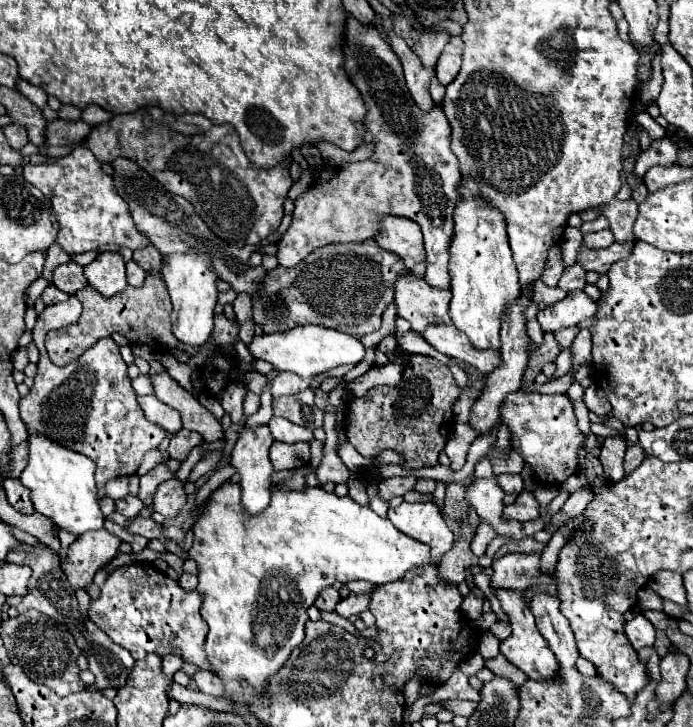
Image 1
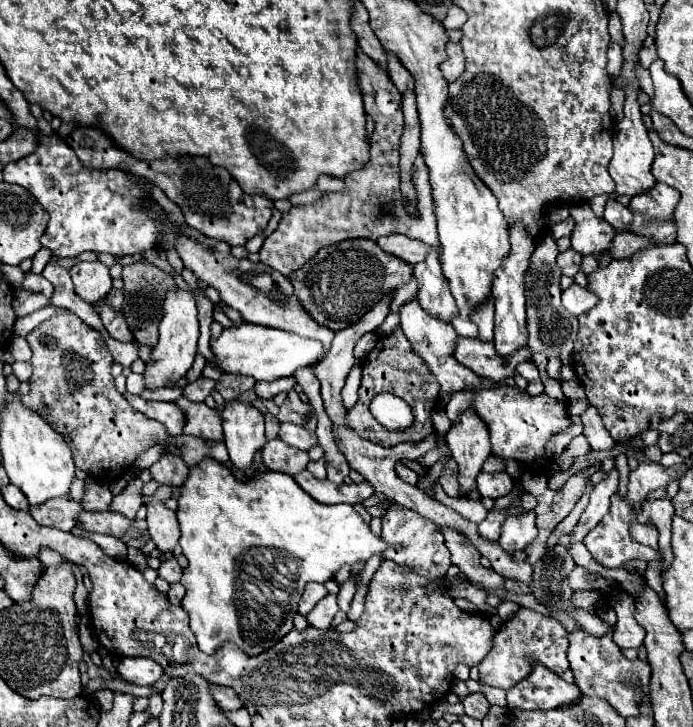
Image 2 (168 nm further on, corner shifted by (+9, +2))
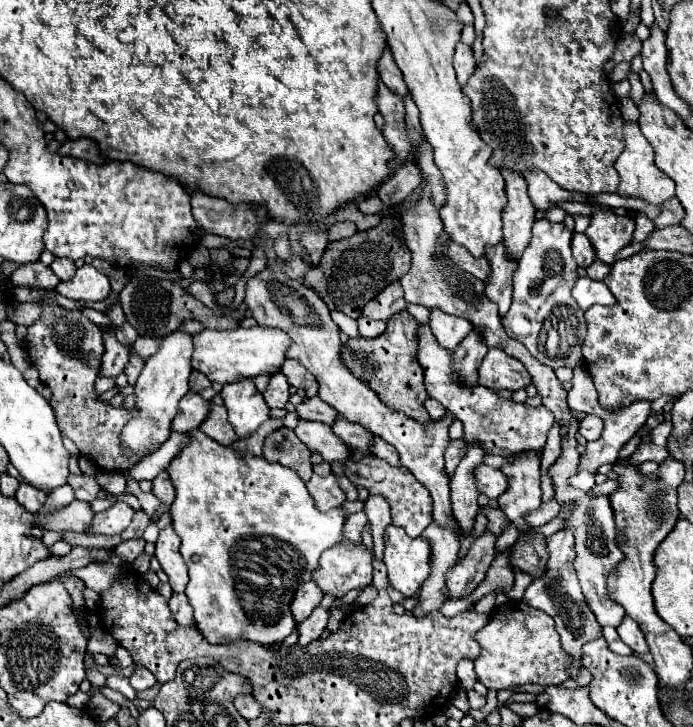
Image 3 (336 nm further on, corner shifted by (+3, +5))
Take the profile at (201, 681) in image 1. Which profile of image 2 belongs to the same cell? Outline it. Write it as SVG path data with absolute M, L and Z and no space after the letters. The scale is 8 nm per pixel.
M211 685L211 697L217 701L217 705L221 709L229 709L235 711L241 707L239 697L235 695L235 691L231 691L231 687L223 687L223 685Z

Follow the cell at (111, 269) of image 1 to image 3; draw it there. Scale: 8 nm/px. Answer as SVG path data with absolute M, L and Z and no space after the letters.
M85 264L77 270L77 274L71 280L59 282L55 290L57 290L57 294L71 298L71 300L97 302L109 294L111 286L109 286L109 278L105 274L101 274L93 266Z

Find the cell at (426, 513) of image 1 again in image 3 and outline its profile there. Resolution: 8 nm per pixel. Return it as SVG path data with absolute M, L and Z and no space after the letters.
M387 526L385 530L385 566L389 586L411 598L427 580L431 550L421 538L409 538L403 528Z

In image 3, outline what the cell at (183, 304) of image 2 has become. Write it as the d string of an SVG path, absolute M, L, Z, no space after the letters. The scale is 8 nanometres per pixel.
M171 332L157 354L153 354L147 362L143 372L137 378L135 384L135 414L125 424L121 432L121 448L125 454L145 456L155 452L161 444L167 442L171 434L171 420L177 414L179 400L189 392L187 380L191 374L191 354L193 354L193 342L191 334L187 332Z

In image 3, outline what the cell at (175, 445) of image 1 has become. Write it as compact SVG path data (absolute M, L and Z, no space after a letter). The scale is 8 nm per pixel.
M161 472L161 474L153 480L153 490L151 490L151 492L159 498L159 502L161 502L163 506L171 506L173 498L175 498L175 488L173 488L173 484L169 482L169 478L167 478L165 472Z

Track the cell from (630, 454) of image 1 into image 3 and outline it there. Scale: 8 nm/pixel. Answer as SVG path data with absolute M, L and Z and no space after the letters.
M559 530L553 536L547 538L547 548L549 548L549 562L547 562L547 572L539 578L533 580L529 584L529 588L525 590L525 600L543 610L545 614L549 614L555 620L557 632L561 636L561 646L563 650L571 656L571 664L567 668L569 678L577 678L583 664L581 664L581 646L599 638L601 636L601 626L597 624L593 612L589 610L585 596L581 592L575 568L573 568L573 558L575 558L575 550L573 550L573 534L571 530Z

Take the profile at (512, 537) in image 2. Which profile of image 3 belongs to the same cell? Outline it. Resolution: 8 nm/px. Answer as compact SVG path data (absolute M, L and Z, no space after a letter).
M521 452L513 462L501 466L509 488L499 498L499 508L519 528L529 528L523 516L541 506L541 452Z

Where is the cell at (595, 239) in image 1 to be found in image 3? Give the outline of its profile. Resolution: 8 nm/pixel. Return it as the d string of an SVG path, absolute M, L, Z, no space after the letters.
M595 212L591 216L591 224L585 230L585 234L591 240L597 258L613 266L615 254L631 242L633 230L635 230L635 220L631 216L613 212Z

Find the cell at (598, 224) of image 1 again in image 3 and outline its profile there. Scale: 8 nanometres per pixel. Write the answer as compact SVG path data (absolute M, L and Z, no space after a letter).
M625 122L625 150L615 162L615 170L621 176L619 184L619 194L621 196L635 196L643 198L645 202L651 204L663 204L675 196L675 182L655 166L655 152L649 140L641 134L637 122Z

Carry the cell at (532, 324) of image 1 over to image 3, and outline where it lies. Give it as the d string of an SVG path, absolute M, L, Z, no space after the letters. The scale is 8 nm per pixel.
M491 348L479 366L479 384L493 390L521 390L531 382L525 366L501 352L499 348Z

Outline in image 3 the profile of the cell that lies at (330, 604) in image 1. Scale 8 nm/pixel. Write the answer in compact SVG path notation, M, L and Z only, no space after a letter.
M305 582L297 588L295 596L293 596L293 604L291 604L291 612L293 612L293 618L297 622L303 622L311 612L313 608L317 608L317 604L321 602L323 594L321 590L317 588L317 584L313 582Z

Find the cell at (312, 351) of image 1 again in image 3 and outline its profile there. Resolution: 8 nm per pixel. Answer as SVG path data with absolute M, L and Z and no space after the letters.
M239 326L237 330L201 330L193 336L193 346L193 370L205 374L211 382L227 384L239 378L255 378L259 374L279 372L289 348L289 336L277 328Z

